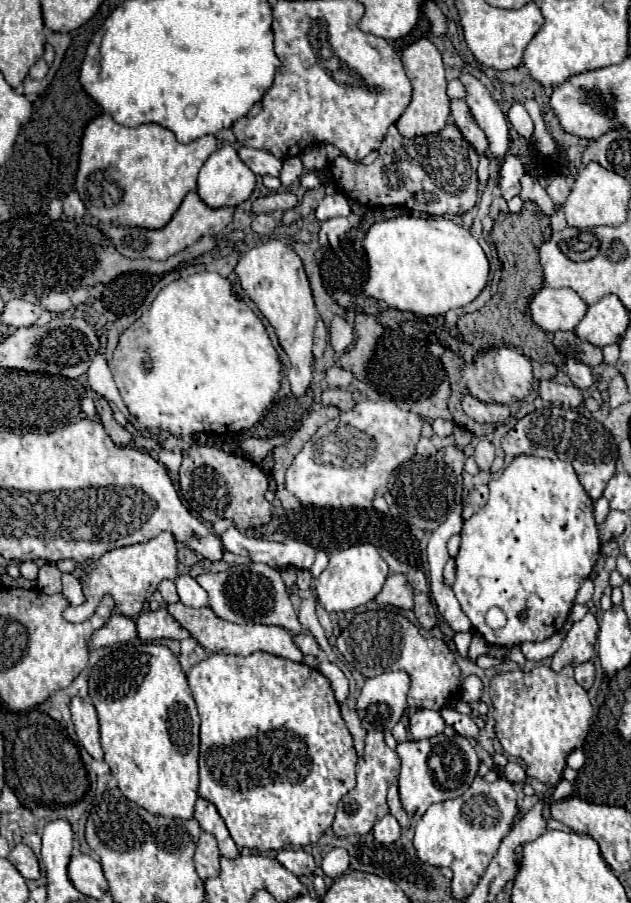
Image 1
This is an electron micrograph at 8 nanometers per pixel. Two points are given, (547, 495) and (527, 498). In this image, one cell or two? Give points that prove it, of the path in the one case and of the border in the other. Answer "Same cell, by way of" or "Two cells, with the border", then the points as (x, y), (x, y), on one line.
Same cell, by way of (537, 500)

